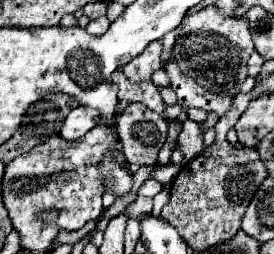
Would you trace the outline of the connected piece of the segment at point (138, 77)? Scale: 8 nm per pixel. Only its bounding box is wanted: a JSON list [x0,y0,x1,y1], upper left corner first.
[122,41,162,83]

